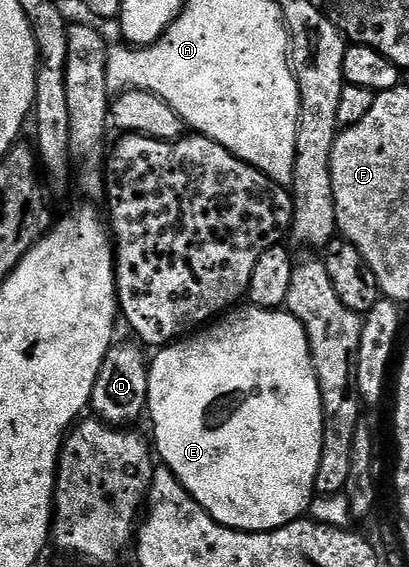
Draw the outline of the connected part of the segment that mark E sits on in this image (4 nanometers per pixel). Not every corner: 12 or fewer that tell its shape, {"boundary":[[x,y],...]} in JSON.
{"boundary":[[228,310],[154,352],[158,458],[218,523],[308,514],[301,321]]}

